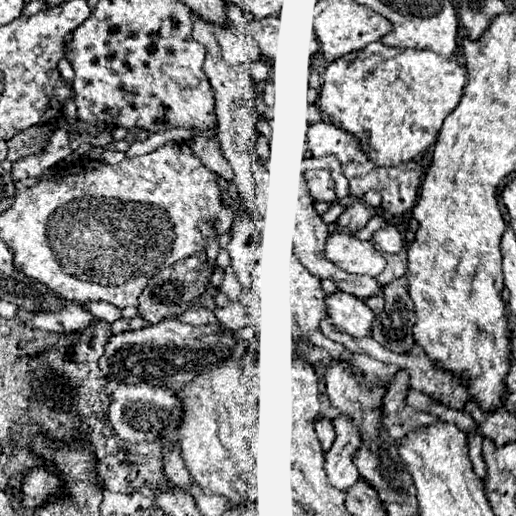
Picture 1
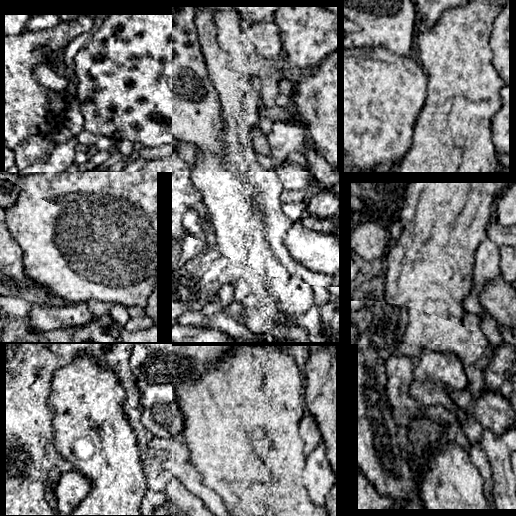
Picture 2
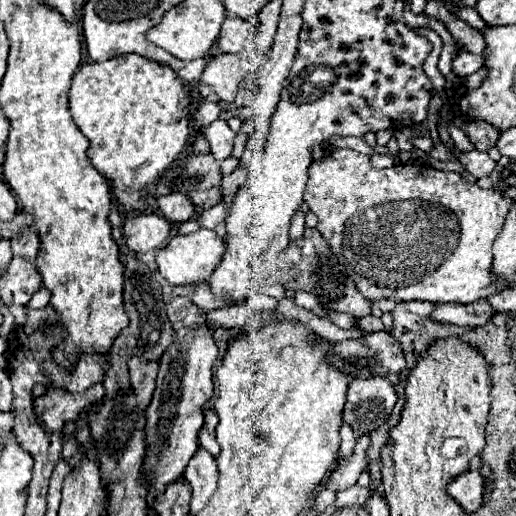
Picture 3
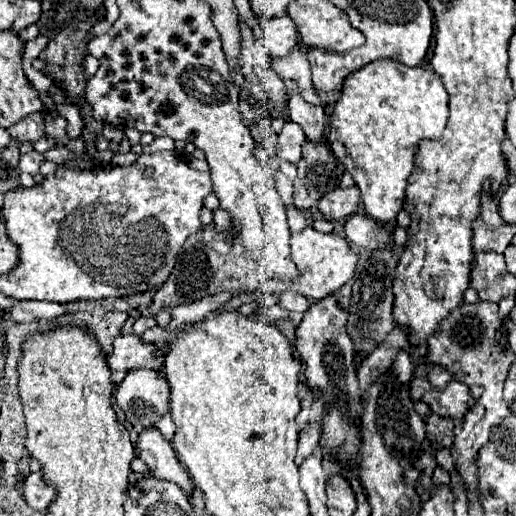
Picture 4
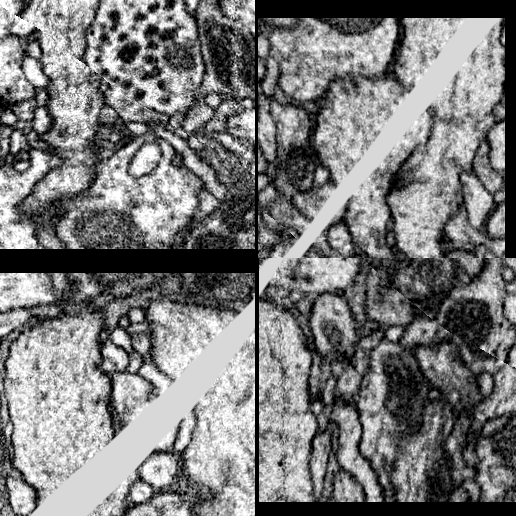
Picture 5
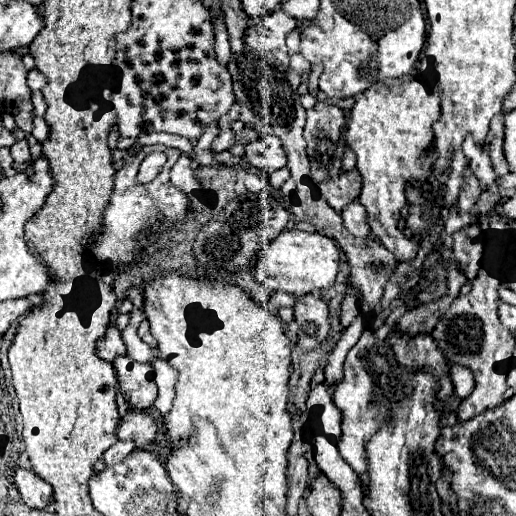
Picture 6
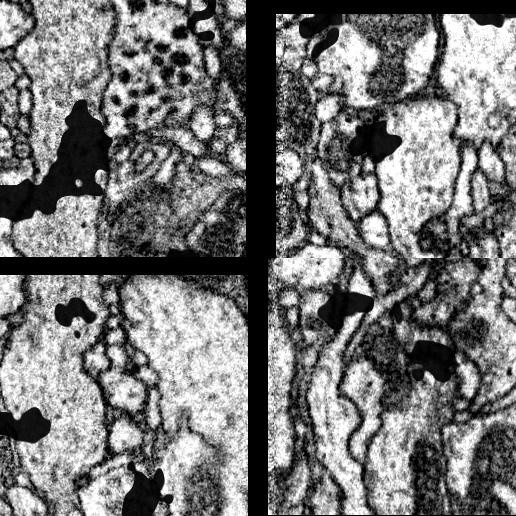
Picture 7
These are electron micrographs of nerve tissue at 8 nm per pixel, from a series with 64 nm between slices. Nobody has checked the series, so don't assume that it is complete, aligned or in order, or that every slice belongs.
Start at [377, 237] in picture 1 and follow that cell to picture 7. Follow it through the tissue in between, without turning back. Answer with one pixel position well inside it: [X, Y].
[375, 230]

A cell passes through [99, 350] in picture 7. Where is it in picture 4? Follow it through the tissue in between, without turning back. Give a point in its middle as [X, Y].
[130, 352]

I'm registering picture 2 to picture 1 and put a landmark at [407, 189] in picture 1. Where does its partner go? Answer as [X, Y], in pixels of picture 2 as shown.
[394, 196]

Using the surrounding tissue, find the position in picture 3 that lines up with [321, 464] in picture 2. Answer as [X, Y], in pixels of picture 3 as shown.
[197, 460]

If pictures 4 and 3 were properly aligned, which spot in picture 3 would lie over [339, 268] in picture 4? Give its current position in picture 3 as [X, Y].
[176, 268]

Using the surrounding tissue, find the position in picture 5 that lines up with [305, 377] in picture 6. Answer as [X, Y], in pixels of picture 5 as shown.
[321, 374]

